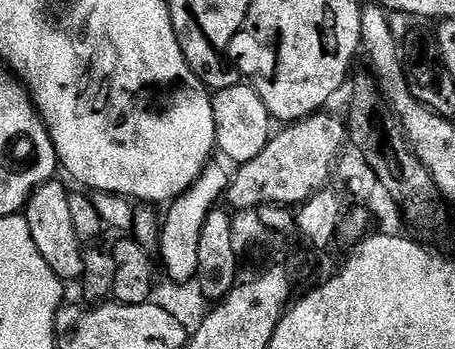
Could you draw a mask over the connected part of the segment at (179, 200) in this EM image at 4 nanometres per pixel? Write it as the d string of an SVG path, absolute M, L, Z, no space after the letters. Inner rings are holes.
M210 164L205 167L200 180L184 194L173 199L167 207L167 214L162 218L161 231L158 239L158 251L166 270L167 279L175 282L186 282L195 279L198 268L198 249L200 243L200 232L202 226L211 212L225 197L228 190L228 172L217 164Z

